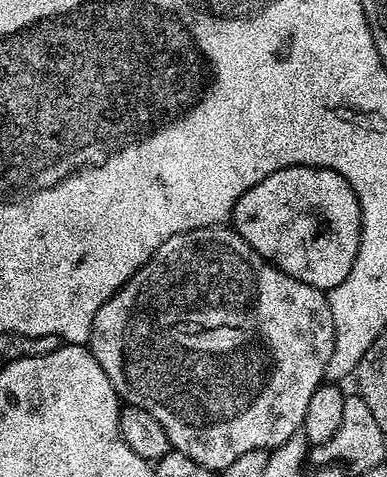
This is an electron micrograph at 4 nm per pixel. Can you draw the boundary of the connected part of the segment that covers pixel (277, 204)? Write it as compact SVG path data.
M294 166L278 170L258 186L246 190L232 211L231 227L263 260L269 260L278 270L290 274L306 286L331 290L350 274L360 245L360 203L346 178L329 168Z

